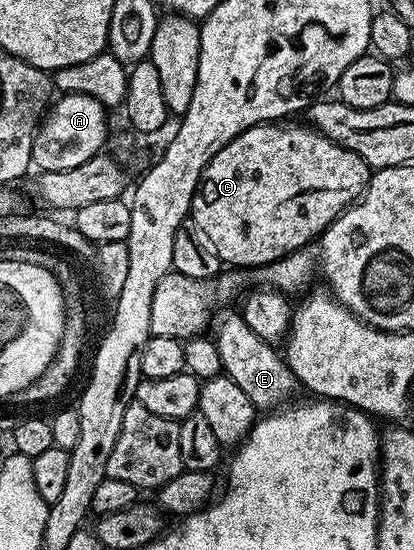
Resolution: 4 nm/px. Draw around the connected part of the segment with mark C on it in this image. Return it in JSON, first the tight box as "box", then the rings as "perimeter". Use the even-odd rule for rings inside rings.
{"box":[191,124,371,268],"perimeter":[[[262,124],[252,126],[249,130],[244,130],[238,138],[231,140],[220,150],[211,161],[205,165],[205,170],[201,174],[201,179],[197,185],[197,191],[193,197],[193,209],[191,211],[191,220],[207,232],[211,244],[215,244],[215,252],[219,252],[222,263],[231,265],[233,268],[256,268],[266,266],[269,262],[274,262],[280,258],[286,258],[289,254],[294,254],[297,250],[310,245],[314,240],[321,237],[322,232],[327,229],[340,214],[349,209],[365,190],[369,187],[371,177],[371,167],[360,158],[355,152],[335,144],[330,138],[324,138],[318,130],[313,129],[308,124],[302,126],[285,126],[289,124]]]}

